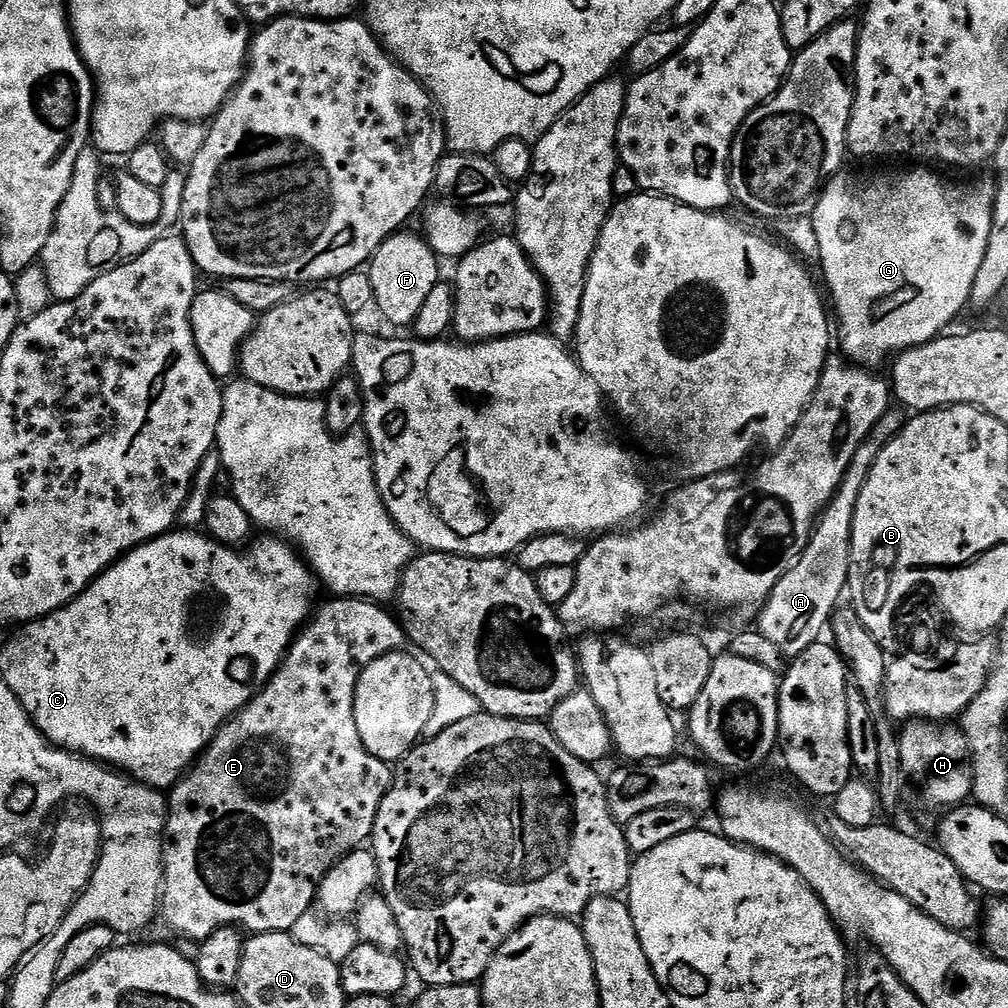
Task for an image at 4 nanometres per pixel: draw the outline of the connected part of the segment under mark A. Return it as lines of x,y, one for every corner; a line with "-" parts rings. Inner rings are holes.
889,410
876,423
876,429
858,446
850,466
842,478
840,488
832,495
832,500
823,508
816,520
812,533
808,536
806,550
802,558
782,574
778,586
764,601
760,612
758,630
774,642
786,658
795,658
821,639
829,627
832,613
836,611
848,587
850,574
850,546
852,545
852,523
854,510
858,506
858,494
866,486
866,478
882,450
899,434
902,419
895,410

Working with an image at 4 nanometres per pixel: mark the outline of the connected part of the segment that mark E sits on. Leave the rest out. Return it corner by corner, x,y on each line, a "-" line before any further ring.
358,596
328,598
324,605
315,609
314,615
296,634
292,645
284,653
283,660
268,683
253,696
252,700
236,715
231,716
218,730
215,738
196,758
195,764
180,777
170,790
166,800
164,818
164,879
160,903
158,905
158,924
170,935
180,940
206,939
219,928
239,928
248,934
257,932
291,932
292,928
314,904
316,890
322,878
343,856
357,851
360,844
371,837
374,830
374,818
378,816
378,806
392,785
393,769
389,761
380,760
362,742
352,709
352,699
358,686
358,678
370,662
382,658
387,652
399,652
405,647
404,626
395,615
387,612
387,607
377,601
366,600

